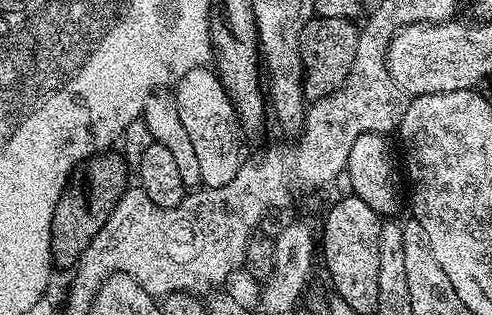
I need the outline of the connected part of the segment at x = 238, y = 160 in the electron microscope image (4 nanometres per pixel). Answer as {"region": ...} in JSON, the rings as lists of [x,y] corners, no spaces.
{"region":[[[209,66],[191,68],[187,76],[183,76],[175,87],[175,97],[179,108],[179,118],[183,120],[183,128],[191,135],[191,144],[195,147],[195,156],[199,160],[199,176],[201,186],[219,188],[228,184],[239,172],[243,161],[241,155],[241,133],[243,127],[237,120],[229,95],[216,69]]]}

